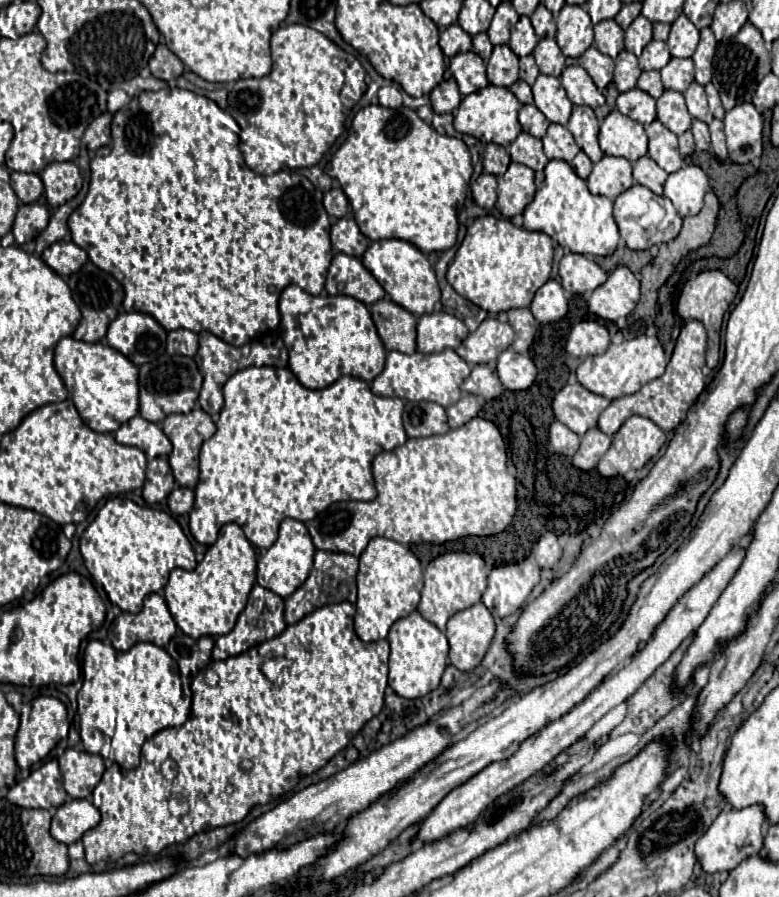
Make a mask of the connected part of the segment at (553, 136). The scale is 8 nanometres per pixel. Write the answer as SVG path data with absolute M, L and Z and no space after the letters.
M550 124L542 142L544 142L544 152L548 160L572 162L572 158L580 152L580 148L574 142L574 136L562 124Z

